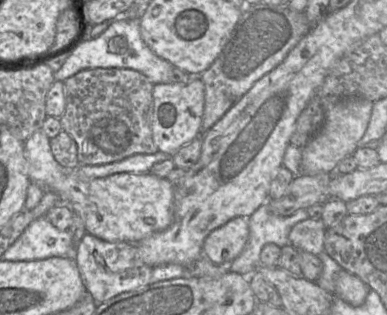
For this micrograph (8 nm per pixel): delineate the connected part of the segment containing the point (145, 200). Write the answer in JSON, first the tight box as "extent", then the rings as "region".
{"extent":[24,129,174,243],"region":[[[41,129],[25,141],[24,153],[29,163],[30,183],[37,184],[44,192],[57,193],[62,201],[60,205],[71,207],[83,220],[87,233],[101,240],[138,243],[172,224],[174,188],[167,178],[151,173],[118,173],[95,179],[84,177],[78,168],[64,168],[55,160],[50,139]]]}

